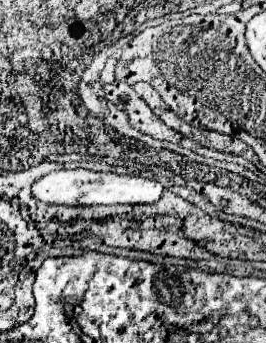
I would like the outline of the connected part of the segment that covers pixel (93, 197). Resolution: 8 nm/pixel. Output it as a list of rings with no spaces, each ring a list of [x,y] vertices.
[[[59,169],[39,177],[31,185],[33,199],[47,203],[47,205],[117,205],[117,203],[155,203],[163,195],[163,185],[159,181],[151,181],[145,177],[129,177],[129,175],[115,175],[115,173],[97,173],[87,169]]]

